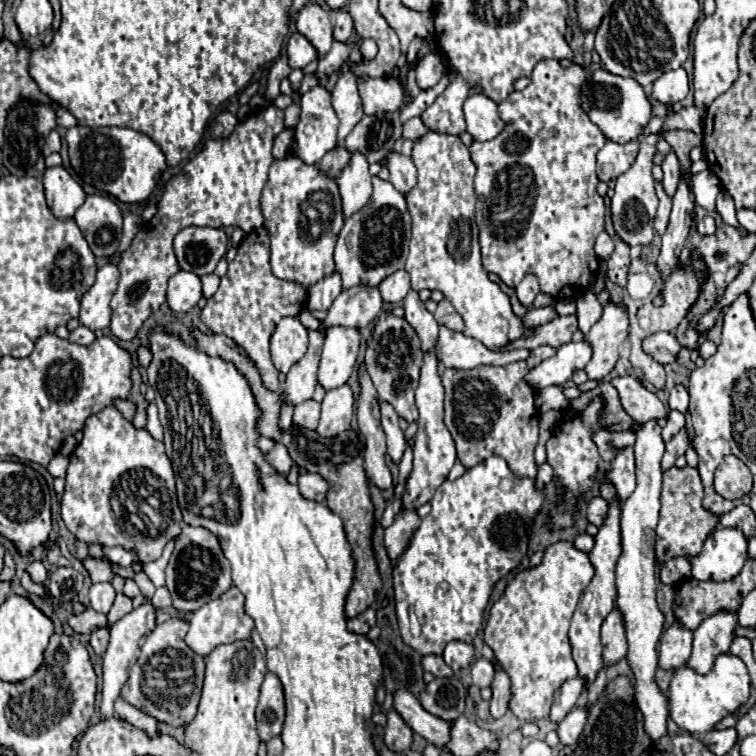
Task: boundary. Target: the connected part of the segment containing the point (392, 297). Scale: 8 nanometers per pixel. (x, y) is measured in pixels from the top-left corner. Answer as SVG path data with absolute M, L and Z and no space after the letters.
M398 270L398 272L390 274L390 276L386 276L386 280L380 282L378 290L380 290L380 294L382 294L382 298L386 302L400 304L406 298L408 290L410 290L410 276L408 276L408 272L406 270Z

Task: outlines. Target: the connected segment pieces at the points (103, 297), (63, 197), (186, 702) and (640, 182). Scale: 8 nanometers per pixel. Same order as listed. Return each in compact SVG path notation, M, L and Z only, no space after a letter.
M108 262L98 268L94 286L82 298L82 316L78 318L80 324L88 326L94 332L104 330L110 324L112 308L110 300L114 296L114 288L118 286L118 266Z
M52 166L46 168L42 182L52 214L56 218L72 218L86 198L82 186L72 178L72 174L64 166Z
M170 618L156 626L156 630L146 638L140 658L120 692L122 700L174 728L186 726L194 720L204 680L204 658L184 642L188 628L190 622L184 618Z
M662 130L658 134L650 134L650 136L640 136L640 152L636 156L636 162L616 180L616 188L614 188L614 196L612 196L612 204L610 204L610 212L612 212L612 222L614 222L614 230L618 232L618 236L630 244L650 244L654 238L654 214L656 214L656 206L658 206L658 198L654 192L654 178L652 178L652 156L656 152L656 140L662 136Z

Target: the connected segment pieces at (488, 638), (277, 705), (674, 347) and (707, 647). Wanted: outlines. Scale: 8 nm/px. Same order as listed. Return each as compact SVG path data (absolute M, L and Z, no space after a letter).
M556 542L544 550L542 564L520 572L492 606L484 628L484 642L494 650L512 680L510 710L518 720L536 722L546 718L554 692L562 682L578 674L572 660L568 626L578 598L592 576L594 568L586 552L576 550L570 542Z
M266 672L266 678L262 682L256 720L258 720L258 736L262 742L280 736L284 724L284 692L278 676L272 672Z
M656 332L650 338L646 338L642 346L650 356L654 356L662 364L676 362L676 358L682 350L682 344L678 344L676 336L670 332Z
M730 610L716 612L702 620L702 624L694 630L692 656L688 660L688 666L694 668L698 674L708 674L714 658L730 650L736 624L736 612Z

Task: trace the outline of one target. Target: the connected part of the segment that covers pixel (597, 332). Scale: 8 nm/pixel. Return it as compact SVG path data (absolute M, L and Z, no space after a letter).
M614 300L604 304L602 318L590 328L586 340L592 344L592 360L586 364L590 380L602 380L608 376L618 360L620 344L628 338L628 314L622 304Z

